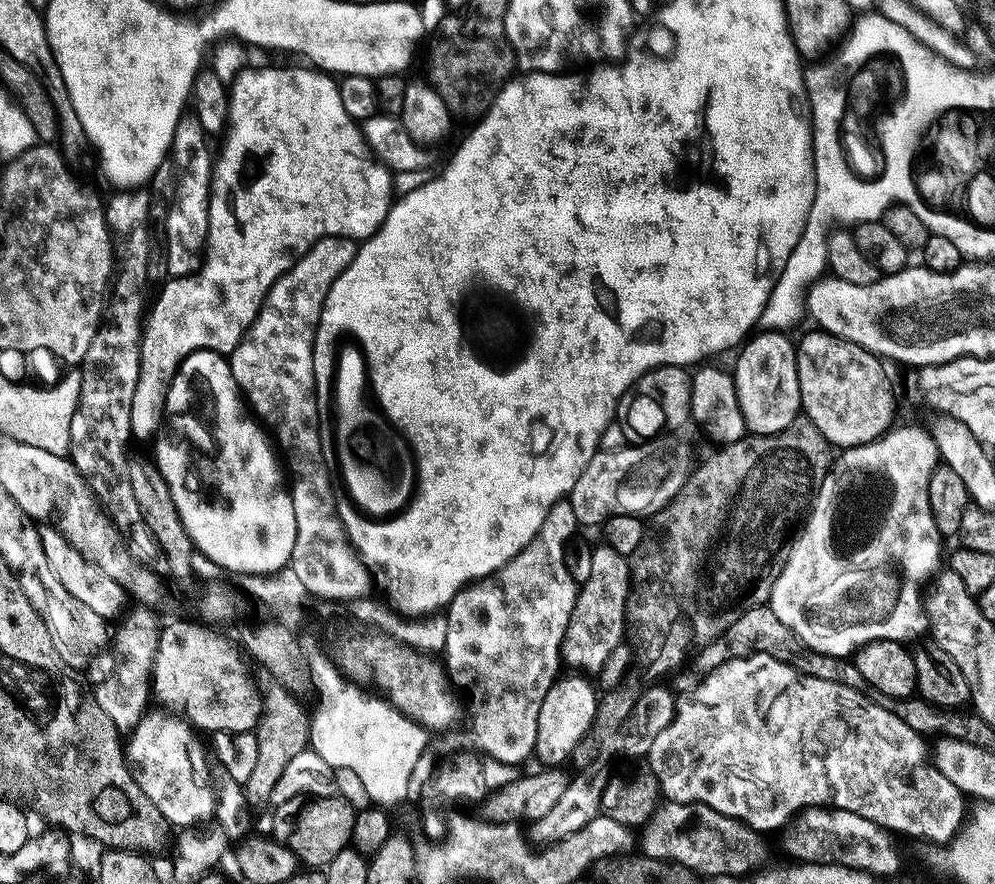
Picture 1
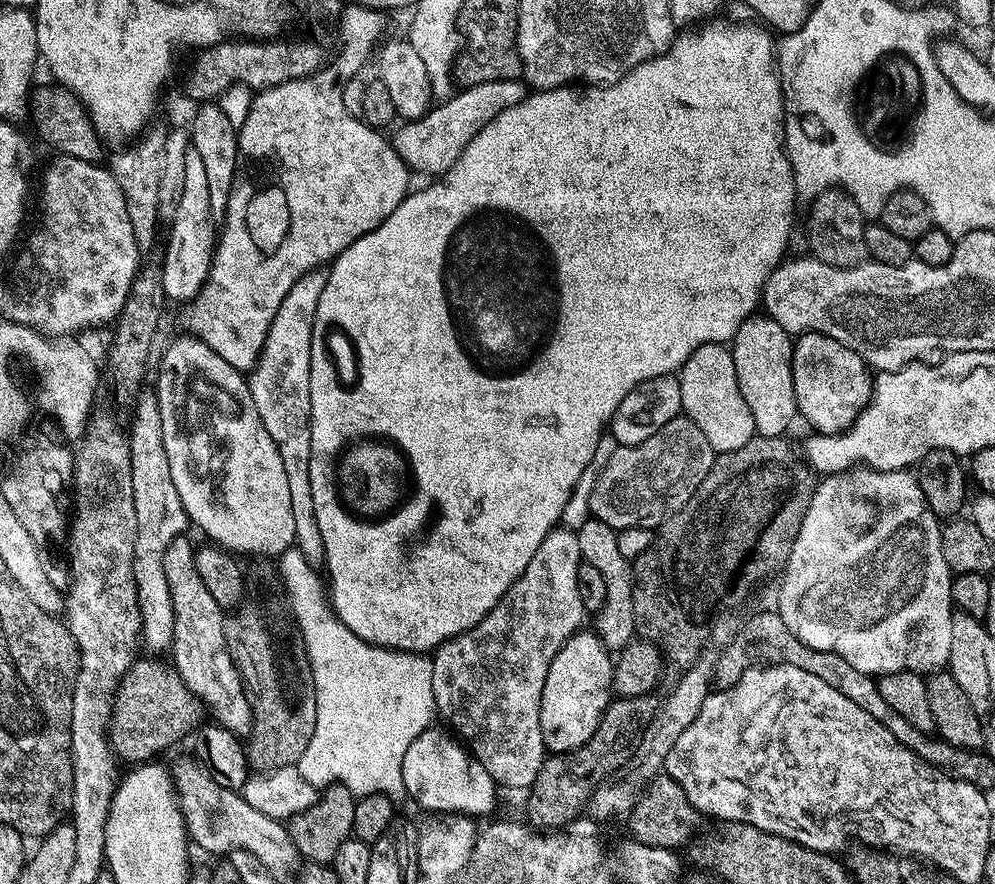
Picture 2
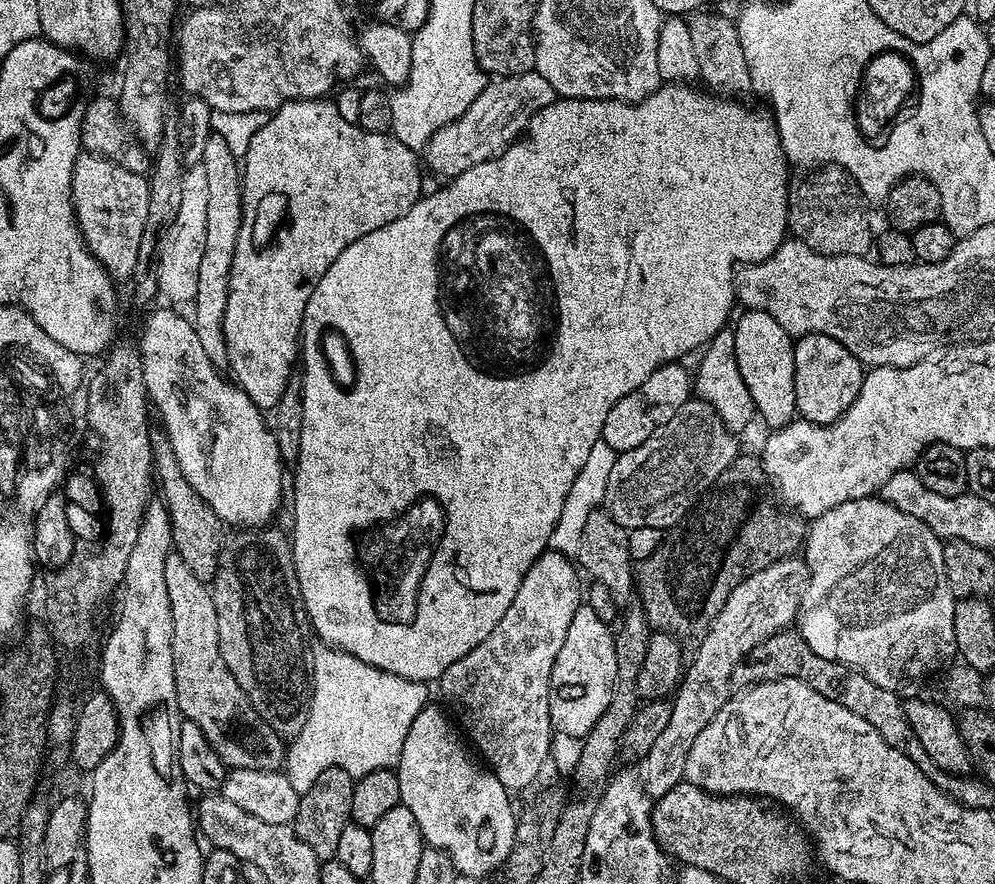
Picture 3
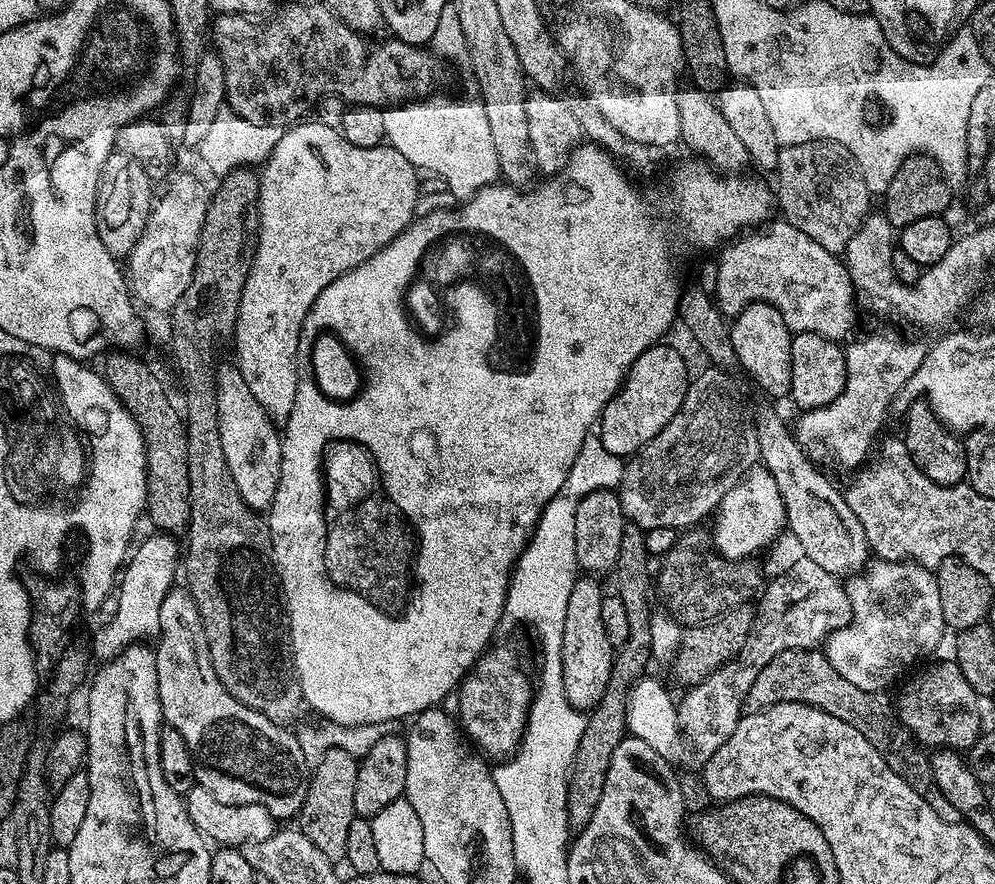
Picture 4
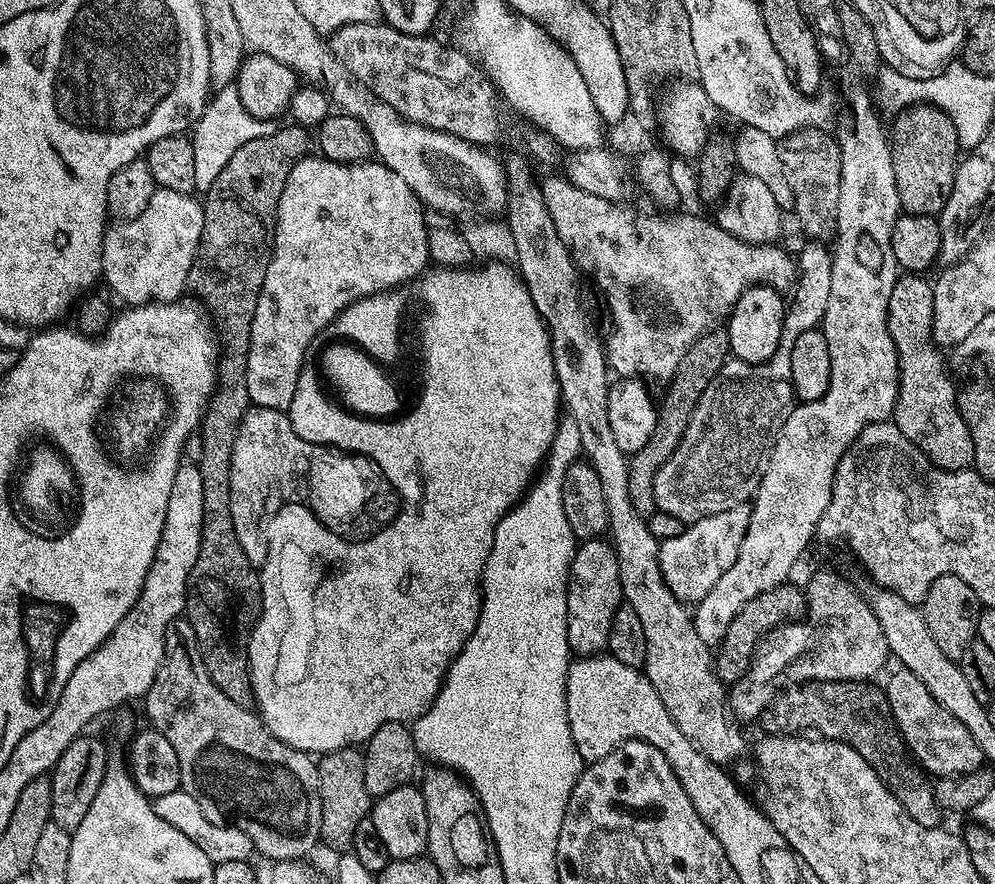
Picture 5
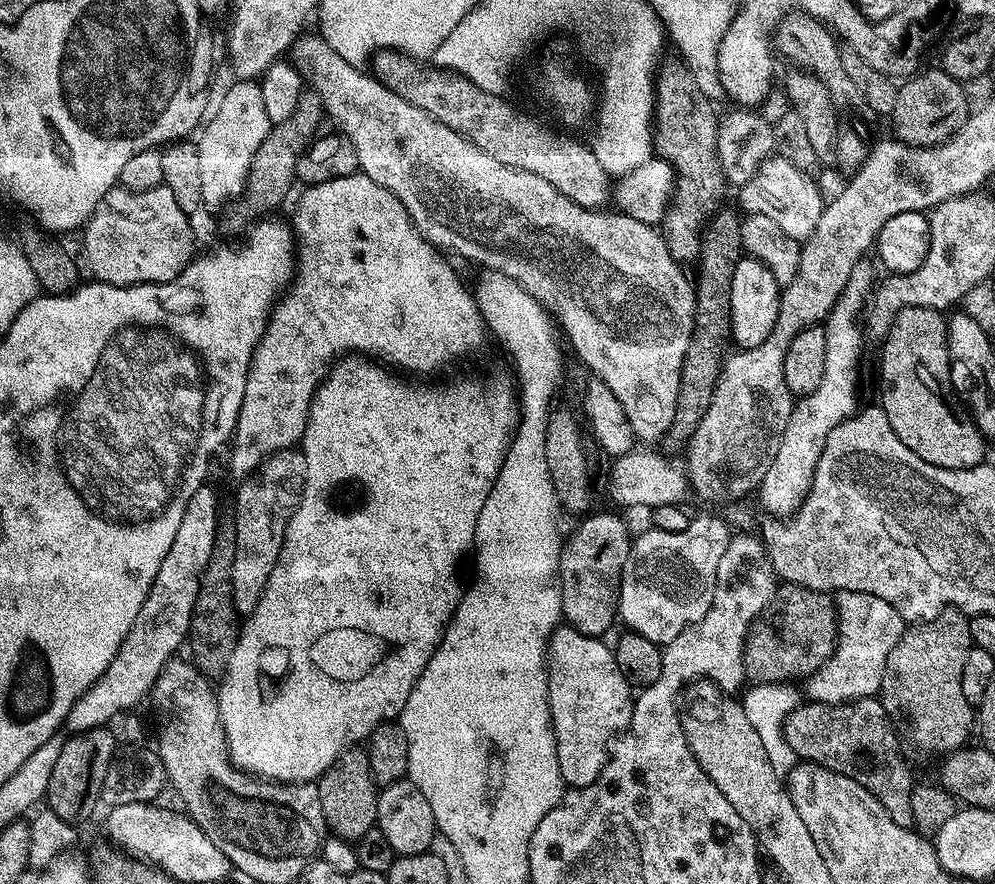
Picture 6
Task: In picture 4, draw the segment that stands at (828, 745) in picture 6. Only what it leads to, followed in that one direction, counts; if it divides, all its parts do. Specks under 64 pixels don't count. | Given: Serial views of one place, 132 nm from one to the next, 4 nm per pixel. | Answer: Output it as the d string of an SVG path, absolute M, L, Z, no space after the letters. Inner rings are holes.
M787 648L782 654L770 658L766 666L762 666L758 678L754 678L754 686L750 686L744 699L744 712L761 712L763 708L782 702L802 702L826 714L834 714L834 718L842 718L842 722L854 726L854 730L858 730L858 734L862 734L862 738L866 738L866 742L870 742L870 746L874 746L874 750L882 754L890 770L894 770L926 802L930 802L934 814L938 814L942 822L964 823L964 816L958 814L958 809L950 806L946 794L938 790L925 749L916 742L912 742L908 748L910 733L900 721L892 696L888 697L884 692L862 690L859 686L846 682L846 678L842 678L842 674L838 674L838 670L830 666L828 657L823 651L811 648Z

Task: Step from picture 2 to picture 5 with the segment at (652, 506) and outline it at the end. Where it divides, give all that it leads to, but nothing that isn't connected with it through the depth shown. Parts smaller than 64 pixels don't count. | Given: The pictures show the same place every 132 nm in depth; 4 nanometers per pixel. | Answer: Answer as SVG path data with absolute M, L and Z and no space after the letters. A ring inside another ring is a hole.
M808 242L798 255L796 282L784 313L778 350L761 364L729 358L714 382L706 386L706 394L698 398L698 406L690 414L690 426L686 426L678 450L654 474L654 502L659 511L674 514L687 526L710 514L730 510L730 506L747 504L755 496L770 454L776 448L778 434L794 407L790 350L794 350L794 342L798 342L801 334L823 321L826 302L830 302L831 274L829 245Z

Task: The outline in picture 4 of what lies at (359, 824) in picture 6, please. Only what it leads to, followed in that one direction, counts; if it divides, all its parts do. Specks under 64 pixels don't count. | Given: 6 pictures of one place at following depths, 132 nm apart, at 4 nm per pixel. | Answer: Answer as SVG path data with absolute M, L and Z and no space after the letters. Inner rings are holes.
M330 747L325 749L320 760L311 769L308 793L304 799L304 805L300 808L298 817L299 831L304 832L306 838L310 838L310 842L314 842L314 846L318 846L320 853L326 854L326 858L333 862L344 860L346 837L350 831L350 822L354 822L354 818L357 816L354 810L354 785L356 779L358 779L357 757L352 756L341 748Z

